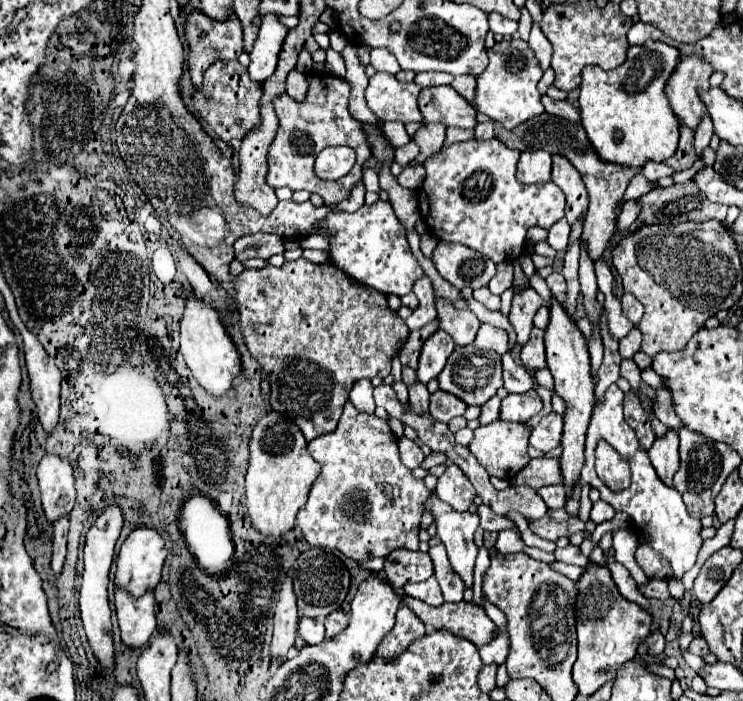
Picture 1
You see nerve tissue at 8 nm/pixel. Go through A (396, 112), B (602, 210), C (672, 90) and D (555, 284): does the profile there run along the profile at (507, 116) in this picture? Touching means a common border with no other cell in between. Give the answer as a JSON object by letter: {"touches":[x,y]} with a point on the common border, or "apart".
{"A":"apart","B":{"touches":[519,123]},"C":"apart","D":"apart"}

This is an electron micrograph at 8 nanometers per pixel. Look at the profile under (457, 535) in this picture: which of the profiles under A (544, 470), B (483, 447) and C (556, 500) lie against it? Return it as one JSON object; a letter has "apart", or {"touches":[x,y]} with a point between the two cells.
{"A":"apart","B":"apart","C":"apart"}

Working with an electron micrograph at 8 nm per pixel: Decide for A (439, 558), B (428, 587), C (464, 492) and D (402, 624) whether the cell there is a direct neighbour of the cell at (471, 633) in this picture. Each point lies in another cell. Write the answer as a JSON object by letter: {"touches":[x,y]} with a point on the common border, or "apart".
{"A":{"touches":[453,601]},"B":{"touches":[423,600]},"C":"apart","D":{"touches":[414,613]}}

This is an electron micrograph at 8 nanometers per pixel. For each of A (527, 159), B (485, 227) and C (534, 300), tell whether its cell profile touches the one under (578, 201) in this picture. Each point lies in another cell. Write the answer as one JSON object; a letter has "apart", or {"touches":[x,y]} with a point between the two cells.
{"A":{"touches":[551,167]},"B":{"touches":[563,195]},"C":"apart"}

